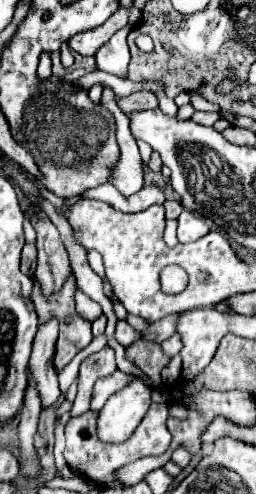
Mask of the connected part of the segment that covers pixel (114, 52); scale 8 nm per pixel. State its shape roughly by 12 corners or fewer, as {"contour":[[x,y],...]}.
{"contour":[[125,26],[97,52],[99,70],[127,76],[127,36]]}

